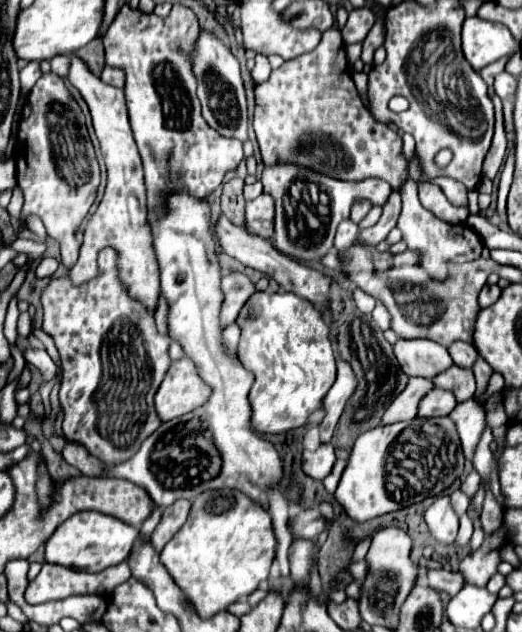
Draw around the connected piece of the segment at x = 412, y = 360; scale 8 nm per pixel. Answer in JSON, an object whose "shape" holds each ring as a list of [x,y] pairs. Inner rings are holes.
{"shape":[[[427,338],[397,340],[393,348],[401,368],[409,376],[433,378],[453,364],[451,356],[447,354],[447,348]]]}

